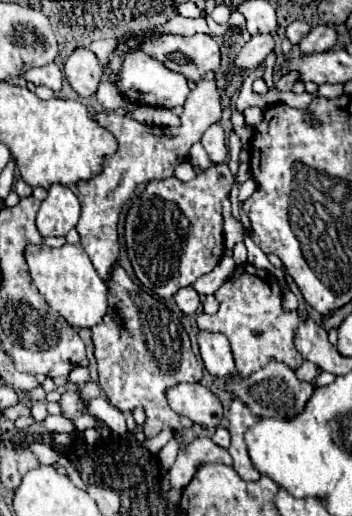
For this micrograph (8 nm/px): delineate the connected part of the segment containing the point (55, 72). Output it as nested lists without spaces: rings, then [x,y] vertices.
[[[50,63],[46,67],[38,67],[38,69],[30,69],[30,71],[22,73],[22,77],[26,81],[32,81],[34,85],[46,85],[54,93],[58,93],[62,89],[62,71],[56,63]]]

